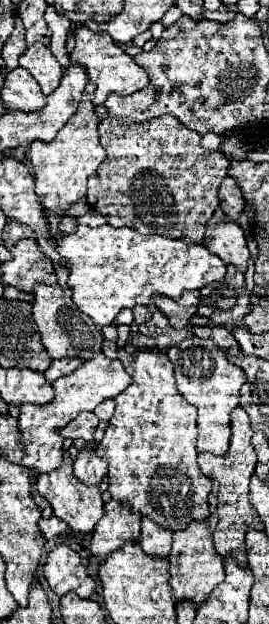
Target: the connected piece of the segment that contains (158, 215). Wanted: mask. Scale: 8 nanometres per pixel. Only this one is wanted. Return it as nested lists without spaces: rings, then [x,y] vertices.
[[[172,115],[132,123],[116,117],[104,117],[98,125],[100,143],[106,149],[106,159],[98,171],[88,179],[88,203],[96,213],[102,213],[114,227],[134,227],[140,233],[162,233],[180,237],[186,243],[200,243],[204,239],[206,223],[218,207],[218,187],[226,177],[230,161],[222,151],[206,151],[200,145],[200,135],[178,123]]]

